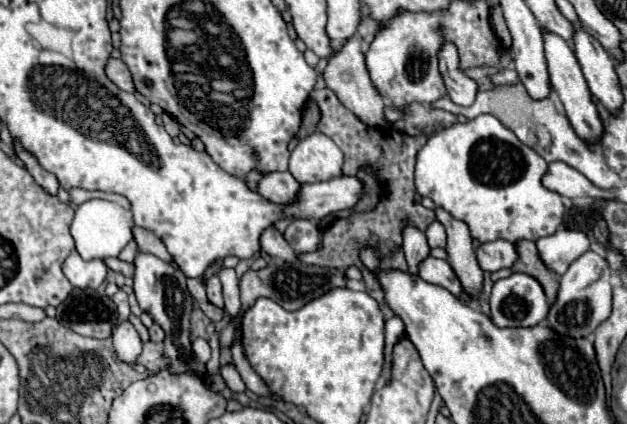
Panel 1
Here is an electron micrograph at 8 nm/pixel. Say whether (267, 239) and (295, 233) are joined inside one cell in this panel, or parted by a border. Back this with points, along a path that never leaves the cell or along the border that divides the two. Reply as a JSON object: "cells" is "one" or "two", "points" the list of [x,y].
{"cells":"two","points":[[283,234],[284,239],[290,244],[290,247],[292,247],[292,249],[299,254]]}

